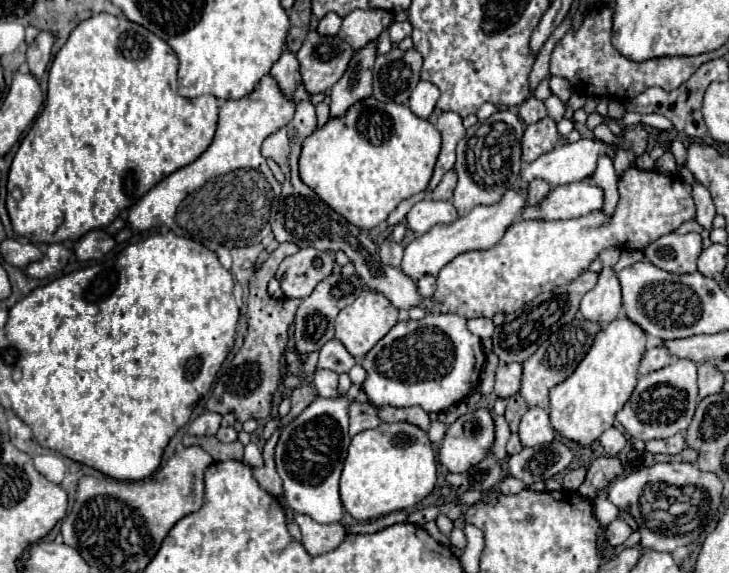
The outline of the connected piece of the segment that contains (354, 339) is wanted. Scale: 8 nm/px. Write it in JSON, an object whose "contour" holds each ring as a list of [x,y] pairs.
{"contour":[[[364,289],[352,305],[344,307],[338,313],[338,317],[336,317],[336,339],[348,349],[348,353],[352,357],[364,357],[396,323],[398,323],[398,309],[382,293]]]}

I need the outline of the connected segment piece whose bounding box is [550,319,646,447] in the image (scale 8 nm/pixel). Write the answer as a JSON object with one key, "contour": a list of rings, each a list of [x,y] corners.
{"contour":[[[616,319],[594,339],[592,349],[578,369],[550,391],[550,425],[570,441],[590,447],[606,429],[614,425],[614,415],[622,409],[636,385],[638,363],[646,351],[644,331],[630,319]]]}

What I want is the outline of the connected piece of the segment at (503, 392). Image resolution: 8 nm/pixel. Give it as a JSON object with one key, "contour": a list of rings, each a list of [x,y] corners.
{"contour":[[[508,363],[506,367],[500,367],[496,373],[494,393],[502,399],[508,399],[520,391],[520,383],[522,383],[522,365]]]}

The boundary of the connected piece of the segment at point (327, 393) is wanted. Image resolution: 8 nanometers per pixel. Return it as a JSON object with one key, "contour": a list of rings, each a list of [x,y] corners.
{"contour":[[[314,371],[312,383],[316,387],[318,397],[324,397],[324,399],[340,397],[340,393],[338,393],[338,375],[332,373],[332,371]]]}

